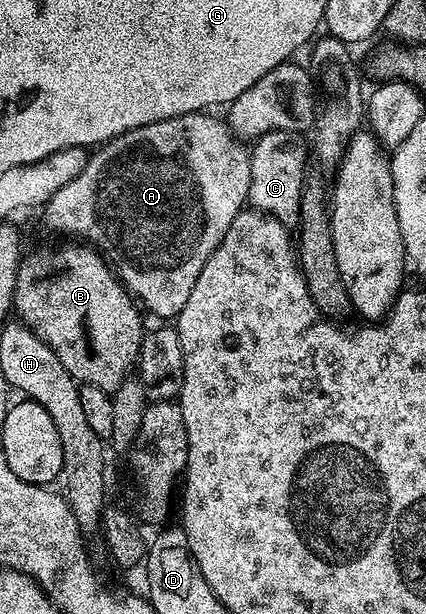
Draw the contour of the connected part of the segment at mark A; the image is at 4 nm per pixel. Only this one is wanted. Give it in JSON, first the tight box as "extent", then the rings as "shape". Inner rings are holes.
{"extent":[42,111,251,319],"shape":[[[208,111],[178,115],[170,119],[162,119],[158,123],[150,123],[137,129],[131,129],[118,135],[112,141],[105,141],[89,156],[86,167],[82,167],[82,175],[78,175],[78,179],[70,179],[70,183],[66,183],[66,187],[61,187],[42,207],[44,221],[54,232],[73,233],[76,236],[73,238],[87,243],[91,248],[103,254],[116,276],[123,281],[124,288],[145,310],[148,308],[156,317],[175,319],[182,311],[182,307],[186,307],[186,299],[190,299],[190,290],[193,289],[194,283],[198,280],[202,267],[206,267],[206,259],[210,259],[210,255],[216,250],[218,243],[222,243],[226,231],[230,231],[230,223],[234,223],[234,219],[245,208],[248,200],[251,179],[249,146],[232,134],[227,120],[220,118],[219,121],[218,118],[212,116],[216,115]]]}

